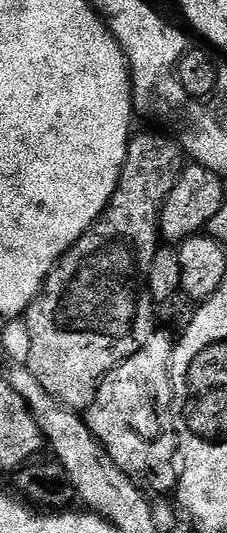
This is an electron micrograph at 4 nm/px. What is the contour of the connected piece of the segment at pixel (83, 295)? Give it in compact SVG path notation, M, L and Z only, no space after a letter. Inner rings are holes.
M141 133L137 137L136 134L130 140L129 150L127 151L125 162L119 175L119 183L115 187L115 191L111 195L107 207L101 212L97 222L61 256L61 262L49 272L49 278L43 283L40 295L31 302L29 308L23 314L27 328L31 333L31 355L27 364L28 369L34 373L35 378L37 378L39 383L43 385L51 396L61 402L62 405L68 406L74 411L88 409L91 402L95 399L97 389L104 377L115 366L121 365L131 355L135 355L135 351L139 351L139 347L143 347L143 343L147 343L147 339L151 339L151 335L155 332L155 304L148 287L148 272L151 271L152 259L159 248L161 209L167 203L167 195L171 195L171 191L175 187L179 175L184 171L186 164L187 158L184 149L181 148L178 141L172 136L166 135L164 137L161 133Z

